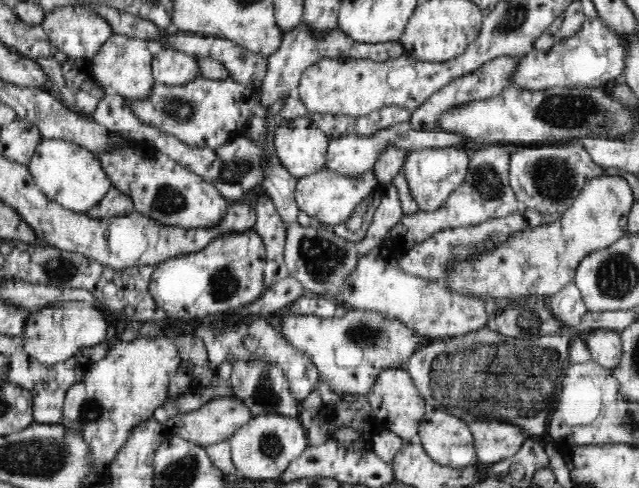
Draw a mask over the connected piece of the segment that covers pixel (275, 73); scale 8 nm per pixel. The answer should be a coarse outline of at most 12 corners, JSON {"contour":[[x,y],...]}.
{"contour":[[303,20],[268,56],[262,106],[283,102],[319,59],[383,62],[403,55],[399,41],[359,43],[339,28],[326,40]]}

